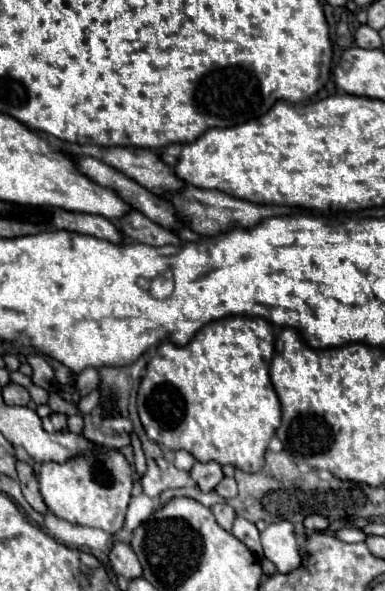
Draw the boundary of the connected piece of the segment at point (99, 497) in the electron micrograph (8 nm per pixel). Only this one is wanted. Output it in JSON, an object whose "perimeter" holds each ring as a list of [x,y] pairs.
{"perimeter":[[[94,444],[92,450],[74,456],[70,460],[66,460],[64,464],[58,462],[44,462],[40,466],[40,492],[44,496],[46,506],[50,508],[50,512],[62,520],[68,520],[72,524],[80,524],[80,526],[90,526],[90,528],[100,528],[104,532],[118,532],[122,528],[124,516],[126,516],[126,508],[130,502],[130,490],[132,490],[132,468],[128,464],[128,460],[124,458],[124,454],[118,448],[110,448],[110,446],[102,446],[102,444]]]}

